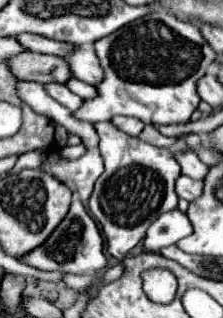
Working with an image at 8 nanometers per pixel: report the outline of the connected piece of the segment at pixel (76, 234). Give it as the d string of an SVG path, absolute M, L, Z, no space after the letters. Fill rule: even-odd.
M73 200L69 214L61 220L61 224L49 236L45 246L39 246L37 250L33 250L33 254L27 254L23 260L39 270L61 270L71 274L93 274L107 268L107 258L103 254L103 238L99 234L99 228L87 214L85 206L77 200Z

